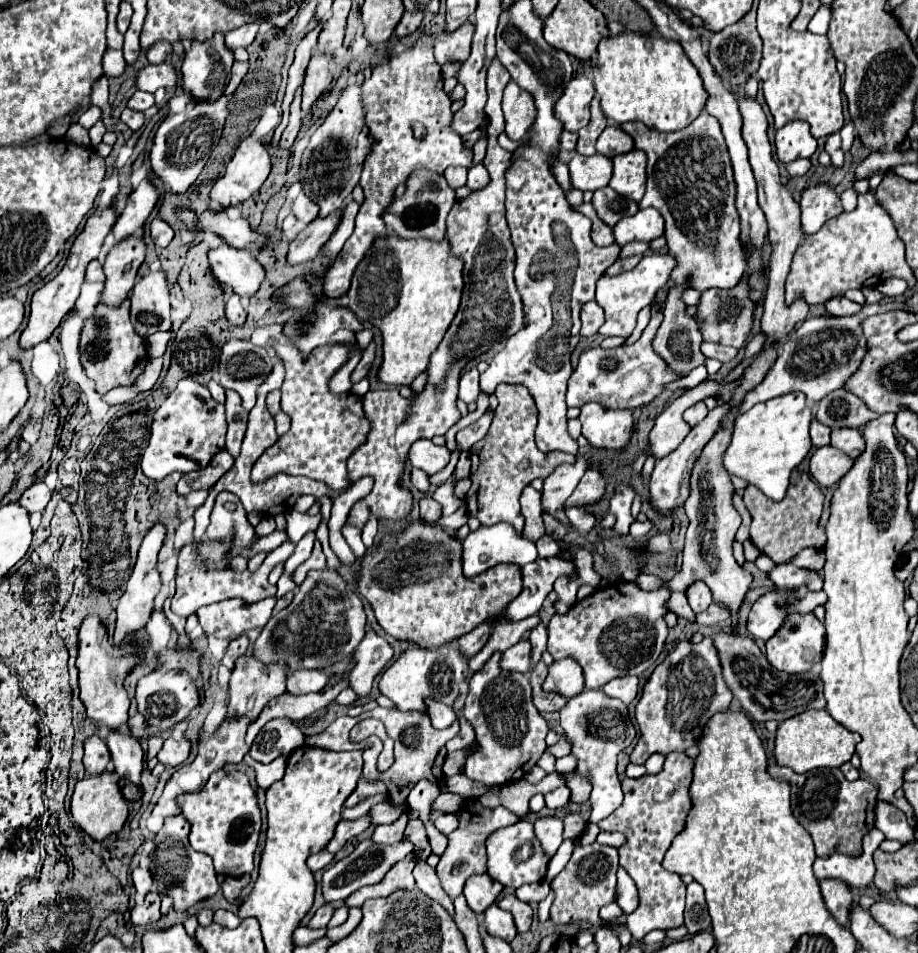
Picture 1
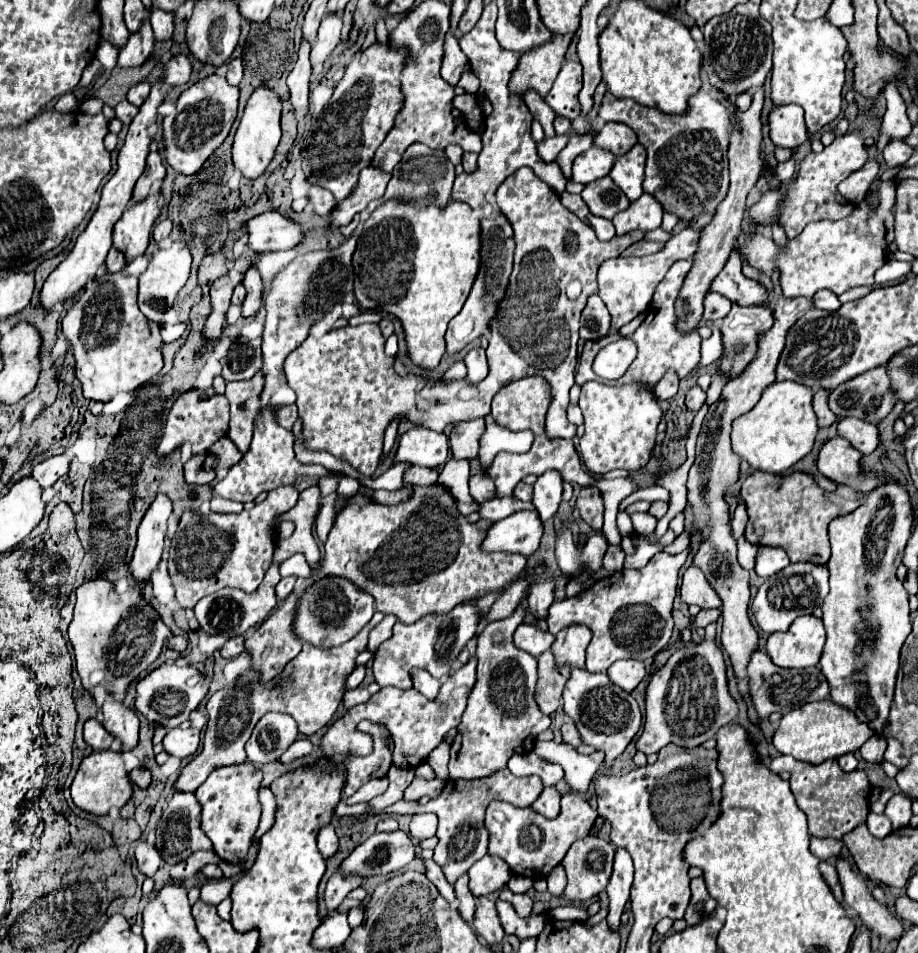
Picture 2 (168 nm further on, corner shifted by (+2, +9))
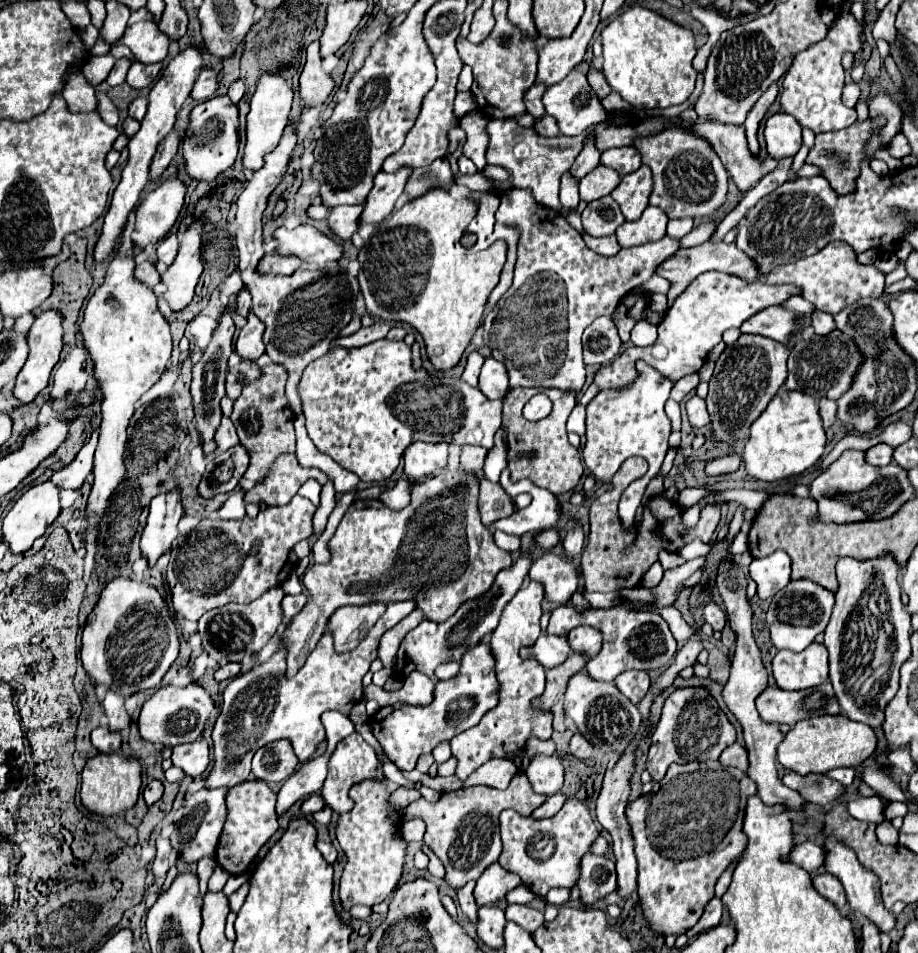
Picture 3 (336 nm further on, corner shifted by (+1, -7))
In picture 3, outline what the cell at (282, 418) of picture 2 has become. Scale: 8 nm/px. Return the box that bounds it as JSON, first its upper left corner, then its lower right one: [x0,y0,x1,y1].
[231,364,295,482]

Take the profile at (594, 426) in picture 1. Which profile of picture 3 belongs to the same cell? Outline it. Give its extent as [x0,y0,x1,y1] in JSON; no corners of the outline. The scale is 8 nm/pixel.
[583,362,673,527]

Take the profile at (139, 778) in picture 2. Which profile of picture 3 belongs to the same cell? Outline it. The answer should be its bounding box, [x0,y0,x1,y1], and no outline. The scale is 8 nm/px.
[143,780,163,806]

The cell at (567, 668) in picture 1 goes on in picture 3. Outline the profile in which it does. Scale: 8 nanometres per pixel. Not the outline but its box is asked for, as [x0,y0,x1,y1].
[569,626,603,658]

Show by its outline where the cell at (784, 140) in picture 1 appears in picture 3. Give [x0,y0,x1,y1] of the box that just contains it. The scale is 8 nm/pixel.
[765,112,801,160]

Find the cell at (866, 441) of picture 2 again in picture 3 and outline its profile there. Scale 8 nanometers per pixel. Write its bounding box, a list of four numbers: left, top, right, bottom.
[867,444,895,466]

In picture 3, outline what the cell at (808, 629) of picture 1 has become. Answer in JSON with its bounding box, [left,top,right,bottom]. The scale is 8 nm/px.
[773,642,829,690]

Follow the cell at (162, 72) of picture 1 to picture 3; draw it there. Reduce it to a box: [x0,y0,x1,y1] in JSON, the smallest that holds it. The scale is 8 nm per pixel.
[191,68,219,102]

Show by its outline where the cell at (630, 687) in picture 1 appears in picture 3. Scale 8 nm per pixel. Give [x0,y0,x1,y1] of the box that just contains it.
[615,670,649,704]

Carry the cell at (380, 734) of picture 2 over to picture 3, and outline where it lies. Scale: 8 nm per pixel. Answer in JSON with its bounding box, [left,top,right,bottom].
[321,732,383,814]

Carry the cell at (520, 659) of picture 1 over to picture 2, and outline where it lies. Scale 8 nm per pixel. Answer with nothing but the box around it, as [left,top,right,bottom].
[514,624,554,656]

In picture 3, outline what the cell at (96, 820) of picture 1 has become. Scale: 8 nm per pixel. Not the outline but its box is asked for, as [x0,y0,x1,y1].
[81,752,141,816]

